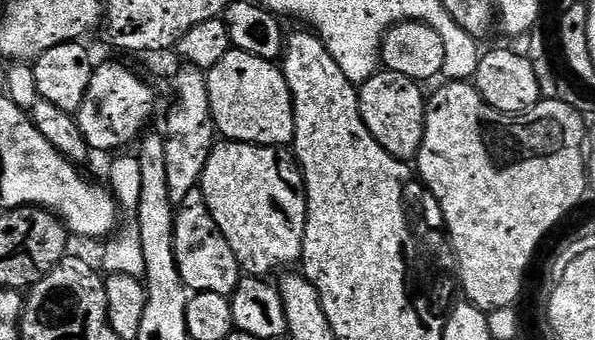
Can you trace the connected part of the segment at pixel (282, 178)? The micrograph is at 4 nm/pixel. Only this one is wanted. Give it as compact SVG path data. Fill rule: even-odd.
M221 139L212 149L198 186L206 198L210 214L214 214L214 222L218 222L218 230L222 230L226 242L230 242L230 250L234 250L234 258L238 258L241 273L268 278L271 272L279 273L284 270L279 268L295 260L297 263L303 257L308 199L304 193L300 161L287 147L267 148Z

